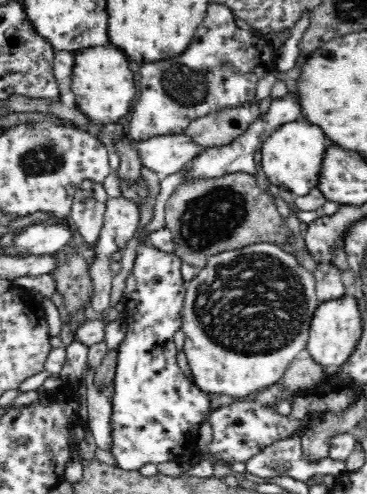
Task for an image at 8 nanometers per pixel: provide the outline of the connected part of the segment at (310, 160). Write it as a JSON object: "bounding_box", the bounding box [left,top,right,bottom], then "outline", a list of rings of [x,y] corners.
{"bounding_box":[261,118,329,197],"outline":[[[299,118],[295,122],[279,126],[265,137],[261,170],[277,190],[291,192],[295,197],[305,197],[318,186],[321,165],[329,145],[329,140],[319,127],[309,125]]]}

